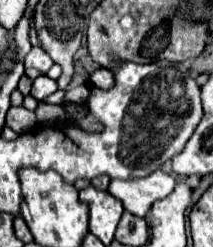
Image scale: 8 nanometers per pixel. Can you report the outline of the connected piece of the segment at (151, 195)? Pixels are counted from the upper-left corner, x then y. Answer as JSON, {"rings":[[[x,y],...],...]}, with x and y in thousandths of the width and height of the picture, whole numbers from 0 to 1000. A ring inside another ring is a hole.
{"rings":[[[761,684],[714,692],[667,725],[526,725],[507,773],[554,798],[592,854],[648,879],[685,879],[714,822],[789,798],[826,757],[826,725]]]}

